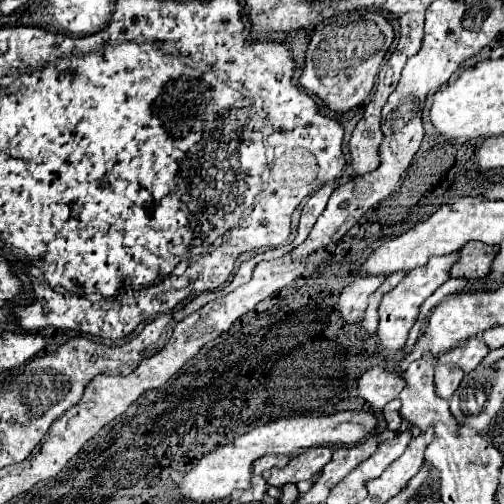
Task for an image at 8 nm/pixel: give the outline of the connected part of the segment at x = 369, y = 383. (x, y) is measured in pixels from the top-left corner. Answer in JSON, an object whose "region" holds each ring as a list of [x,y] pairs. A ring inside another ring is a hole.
{"region":[[[378,365],[370,367],[356,379],[358,395],[370,401],[374,409],[382,409],[388,401],[396,399],[398,393],[404,389],[404,385],[406,383],[402,377],[388,373],[384,367],[378,367]]]}

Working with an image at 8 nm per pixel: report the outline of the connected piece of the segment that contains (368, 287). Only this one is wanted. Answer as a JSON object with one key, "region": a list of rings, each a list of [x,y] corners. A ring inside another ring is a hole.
{"region":[[[382,275],[378,277],[356,277],[350,285],[346,285],[338,297],[338,313],[344,323],[352,325],[358,323],[364,315],[364,309],[368,305],[368,295],[374,293],[380,283],[384,281]]]}

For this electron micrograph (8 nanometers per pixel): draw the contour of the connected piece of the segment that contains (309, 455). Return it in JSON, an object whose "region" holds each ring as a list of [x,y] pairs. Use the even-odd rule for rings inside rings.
{"region":[[[310,447],[310,451],[304,451],[290,459],[290,463],[282,469],[272,469],[270,473],[270,485],[282,487],[284,483],[298,483],[304,479],[314,477],[320,473],[320,469],[330,461],[332,449],[330,447]]]}

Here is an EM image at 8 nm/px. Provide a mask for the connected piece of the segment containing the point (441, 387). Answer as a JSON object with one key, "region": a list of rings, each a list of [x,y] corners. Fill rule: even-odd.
{"region":[[[438,365],[436,367],[436,377],[434,377],[434,383],[436,383],[436,395],[440,399],[450,399],[452,393],[458,389],[460,381],[462,381],[464,373],[454,367],[454,365]]]}

